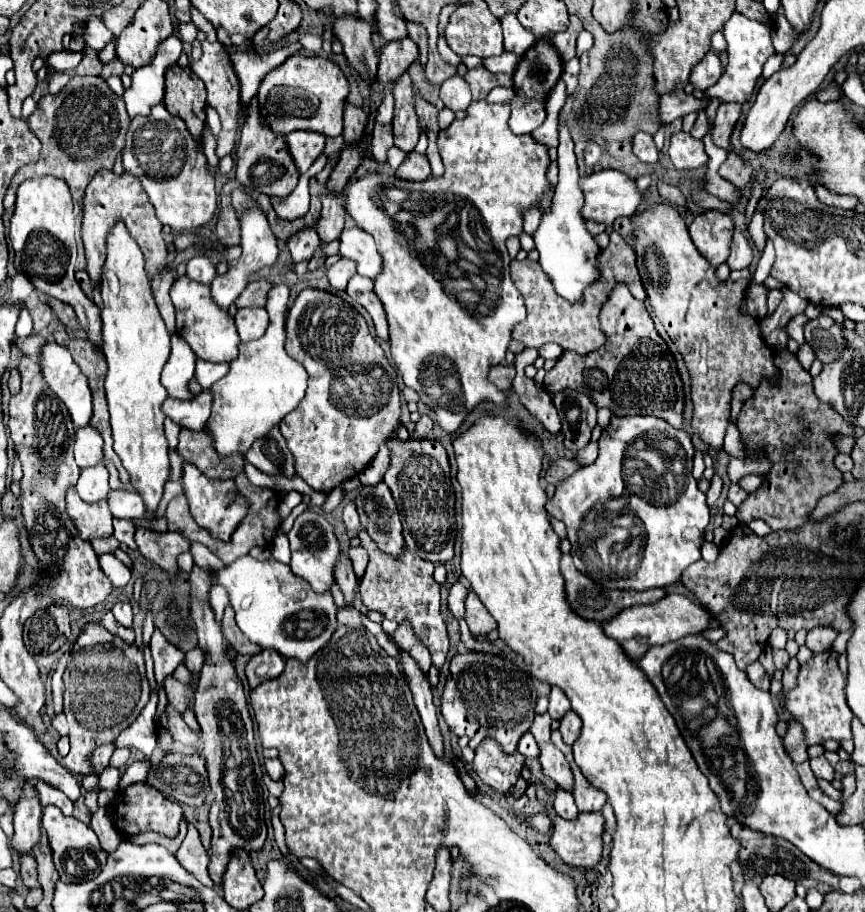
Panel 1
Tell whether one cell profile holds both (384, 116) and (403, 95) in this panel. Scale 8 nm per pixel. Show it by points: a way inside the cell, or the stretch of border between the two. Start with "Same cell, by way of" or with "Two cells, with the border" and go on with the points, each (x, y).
Two cells, with the border (390, 87), (392, 88), (394, 98), (394, 118), (391, 126)

